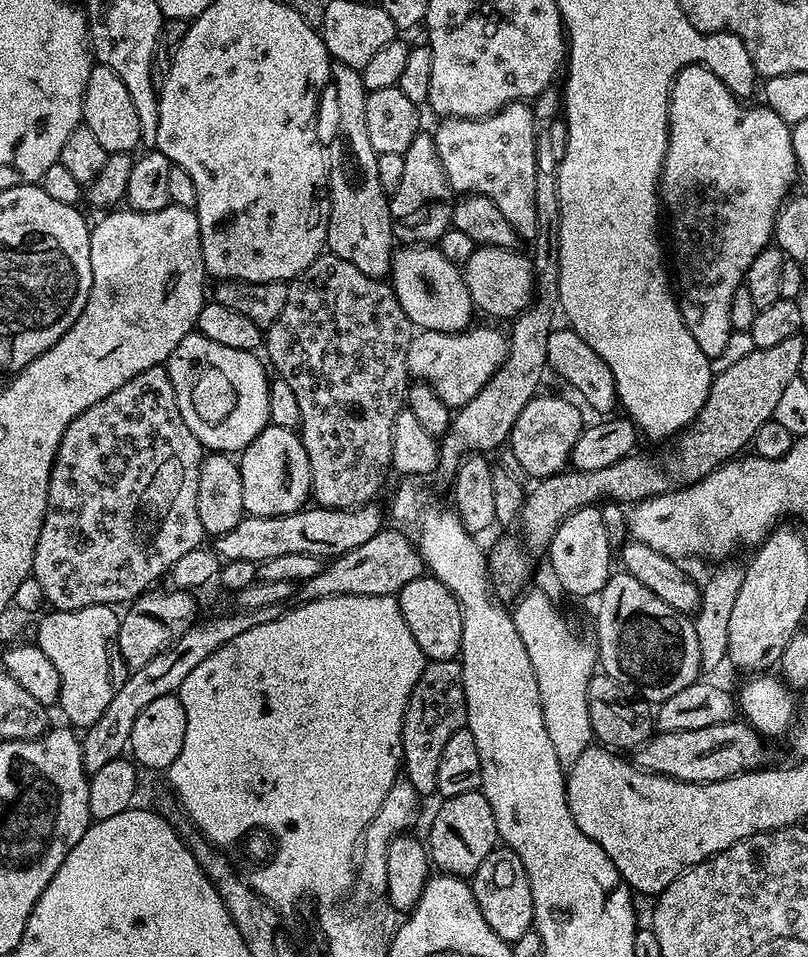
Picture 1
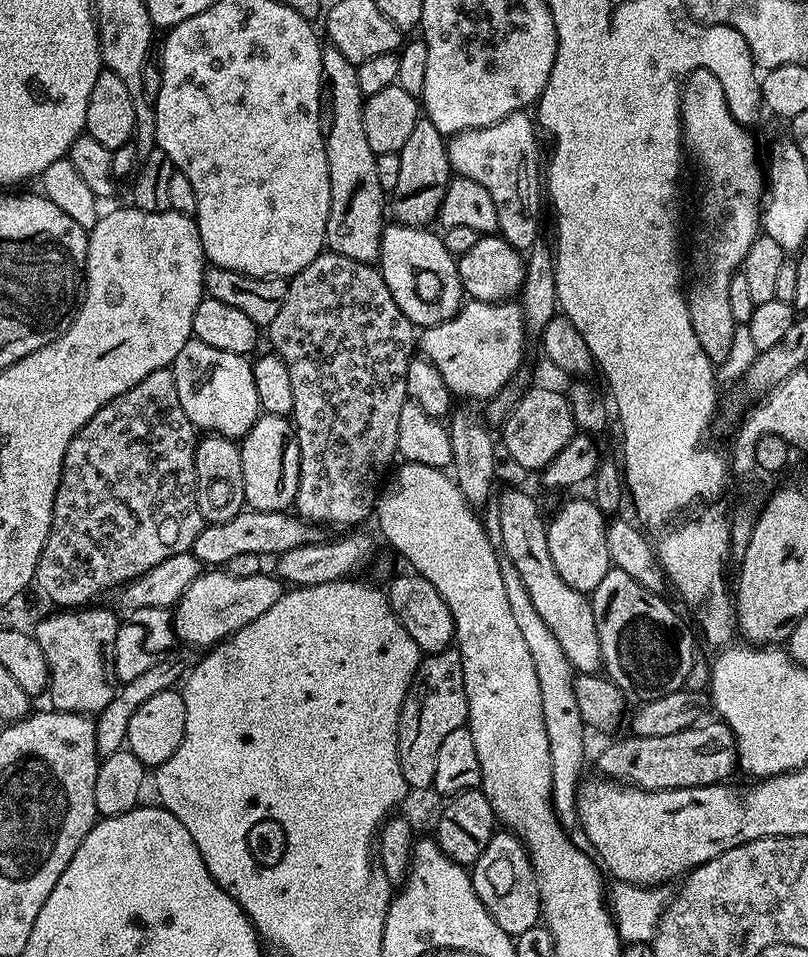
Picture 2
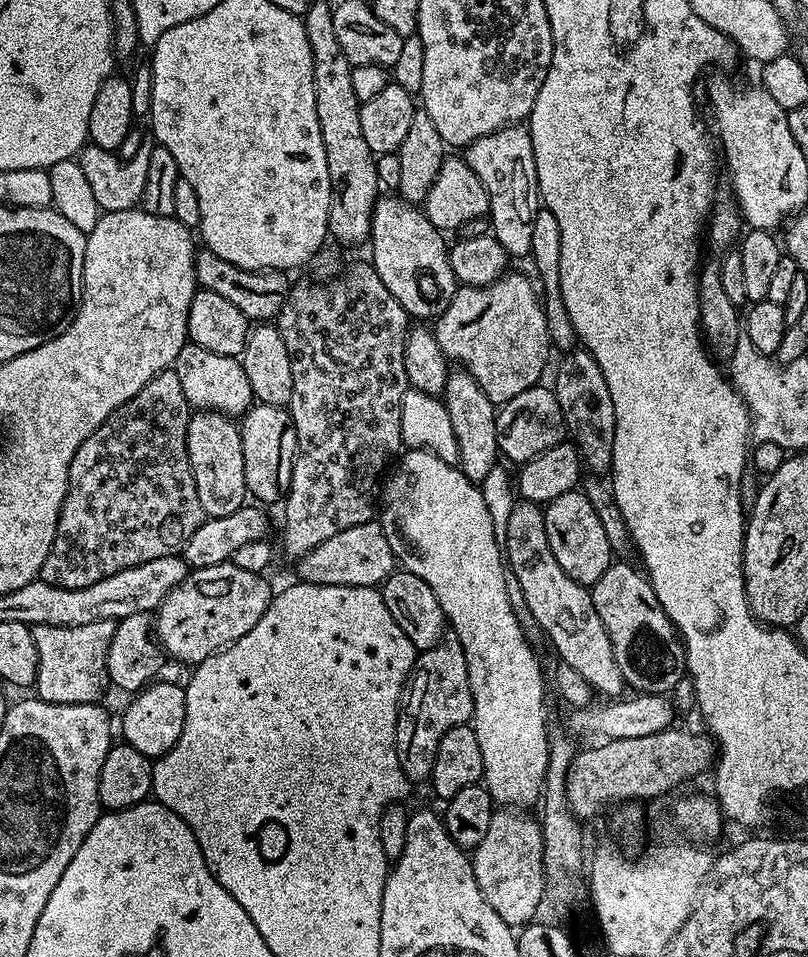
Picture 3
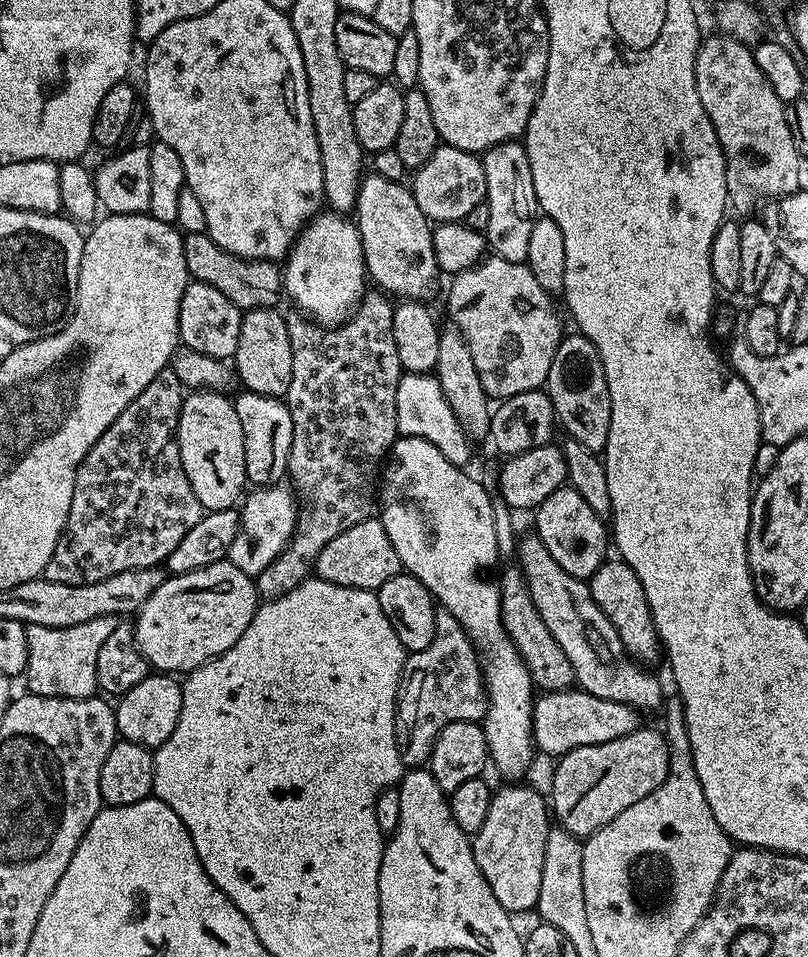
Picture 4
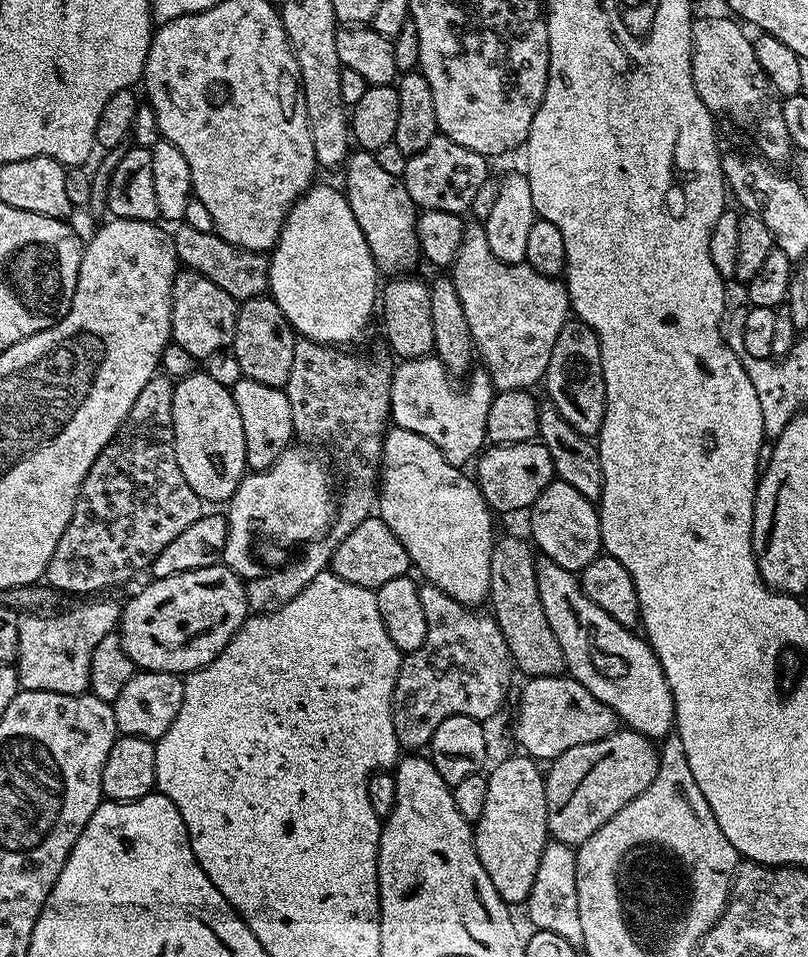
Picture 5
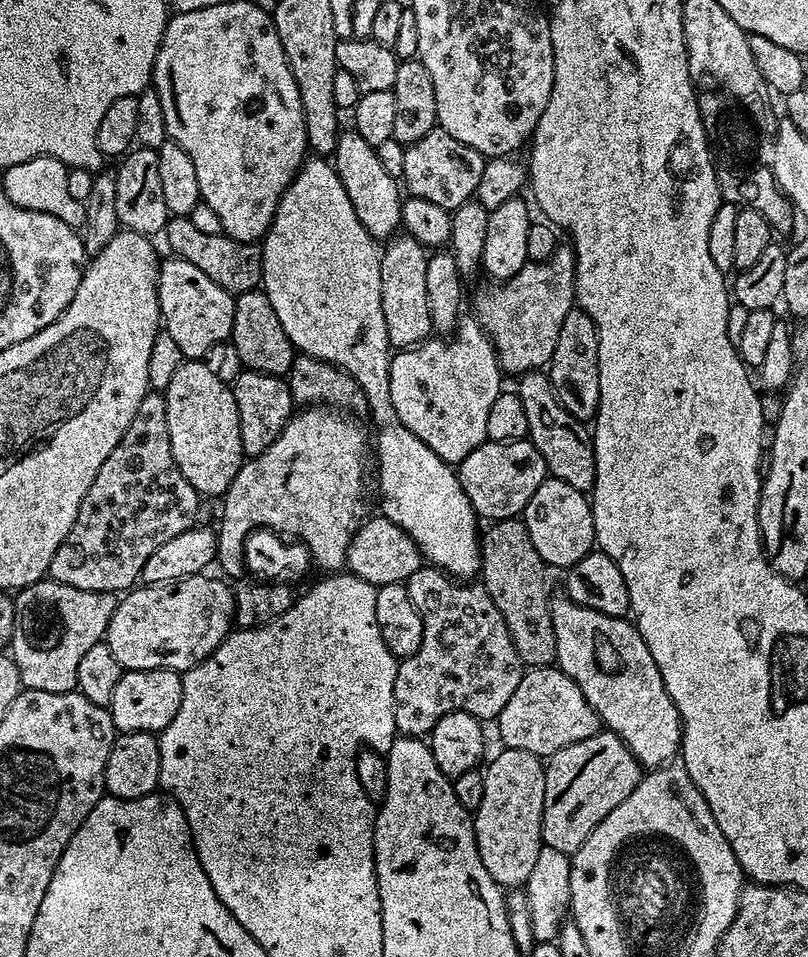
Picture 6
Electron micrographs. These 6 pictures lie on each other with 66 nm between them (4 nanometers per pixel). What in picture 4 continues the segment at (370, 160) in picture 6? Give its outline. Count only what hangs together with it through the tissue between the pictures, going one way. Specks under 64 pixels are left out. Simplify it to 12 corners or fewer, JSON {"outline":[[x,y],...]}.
{"outline":[[365,175],[356,200],[377,289],[431,301],[442,273],[411,187]]}

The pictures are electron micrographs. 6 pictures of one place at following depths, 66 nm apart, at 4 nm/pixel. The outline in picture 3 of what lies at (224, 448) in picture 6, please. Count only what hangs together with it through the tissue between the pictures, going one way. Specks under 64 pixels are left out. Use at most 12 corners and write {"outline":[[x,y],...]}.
{"outline":[[188,417],[186,446],[205,517],[245,507],[237,421]]}

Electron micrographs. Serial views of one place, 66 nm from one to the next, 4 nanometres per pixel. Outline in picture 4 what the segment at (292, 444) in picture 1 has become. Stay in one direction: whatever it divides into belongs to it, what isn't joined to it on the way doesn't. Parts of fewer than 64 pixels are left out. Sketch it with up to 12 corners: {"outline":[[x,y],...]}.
{"outline":[[241,391],[246,474],[256,486],[288,475],[287,403]]}

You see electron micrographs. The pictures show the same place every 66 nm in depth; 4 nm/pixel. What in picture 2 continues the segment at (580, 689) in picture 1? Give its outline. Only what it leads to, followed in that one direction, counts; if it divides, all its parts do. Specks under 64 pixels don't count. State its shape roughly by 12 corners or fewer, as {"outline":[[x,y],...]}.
{"outline":[[514,562],[500,569],[526,638],[550,742],[552,799],[578,824],[586,725],[577,673]]}

